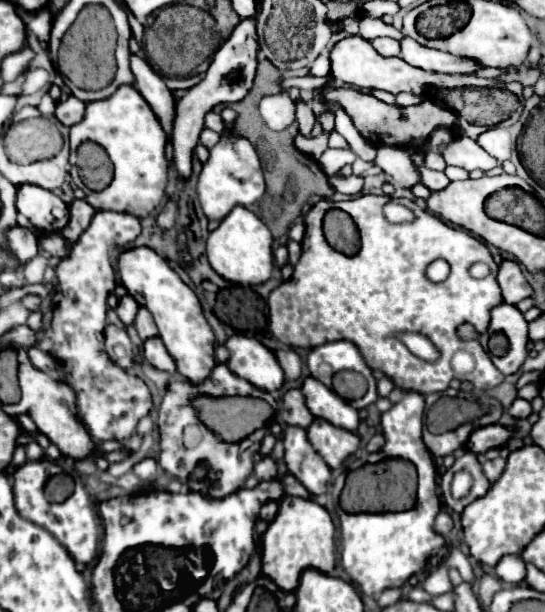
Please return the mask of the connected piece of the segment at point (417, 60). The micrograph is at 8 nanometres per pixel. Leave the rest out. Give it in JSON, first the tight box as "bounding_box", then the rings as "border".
{"bounding_box":[400,36,480,74],"border":[[[408,36],[400,40],[400,58],[416,68],[422,68],[428,72],[442,72],[442,74],[470,74],[480,68],[474,60],[458,58],[448,52],[420,46],[416,40]]]}

